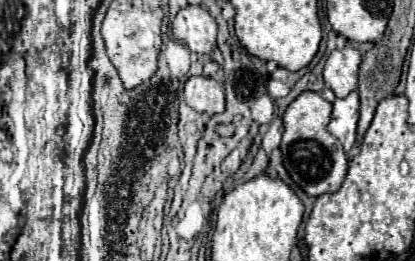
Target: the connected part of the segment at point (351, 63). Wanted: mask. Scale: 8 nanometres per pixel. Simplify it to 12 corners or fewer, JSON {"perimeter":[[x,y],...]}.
{"perimeter":[[346,44],[324,66],[338,98],[358,88],[360,52]]}

